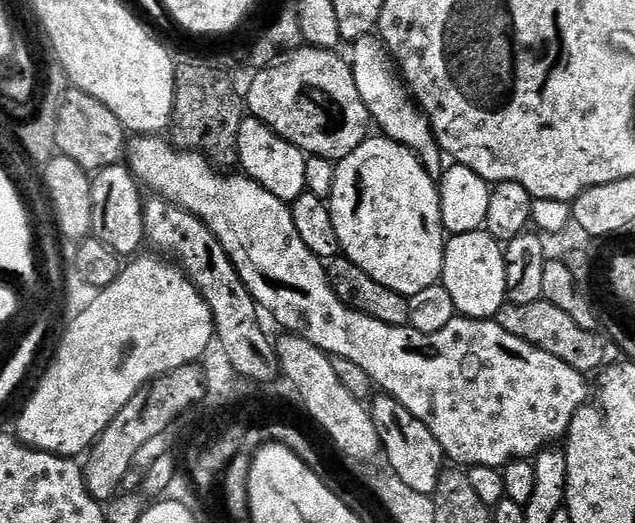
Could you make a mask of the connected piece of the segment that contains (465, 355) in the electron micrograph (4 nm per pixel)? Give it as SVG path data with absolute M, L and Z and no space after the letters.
M154 134L132 137L125 158L131 173L146 189L148 186L158 197L168 198L182 210L188 210L211 229L232 264L239 269L245 288L249 288L256 303L266 313L268 310L283 325L284 331L300 334L326 354L353 360L353 364L365 368L372 383L382 393L390 394L414 418L427 425L437 444L441 444L444 455L455 461L452 463L463 468L502 468L508 462L534 459L536 454L558 443L555 442L558 438L559 441L566 439L575 415L588 405L588 379L584 375L557 360L557 356L549 356L549 352L539 350L525 340L517 340L517 336L509 336L509 332L494 320L456 316L441 328L441 332L426 334L412 330L410 325L390 326L348 308L327 281L326 265L309 252L305 240L297 236L297 224L293 224L290 205L277 200L273 192L261 188L261 184L252 178L239 172L220 172L210 158L193 150L181 150L166 137Z

